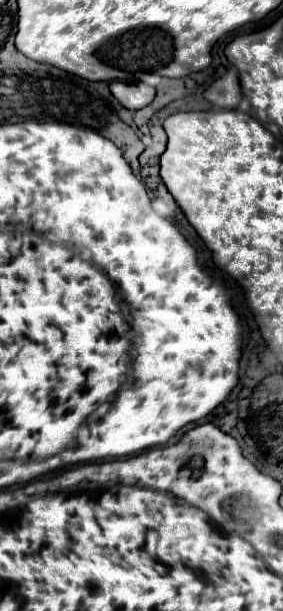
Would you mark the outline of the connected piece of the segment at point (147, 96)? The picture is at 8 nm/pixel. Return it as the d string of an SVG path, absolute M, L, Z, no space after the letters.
M111 81L109 83L113 97L129 111L137 111L147 107L155 99L155 87L149 87L145 83L123 83L123 81Z

